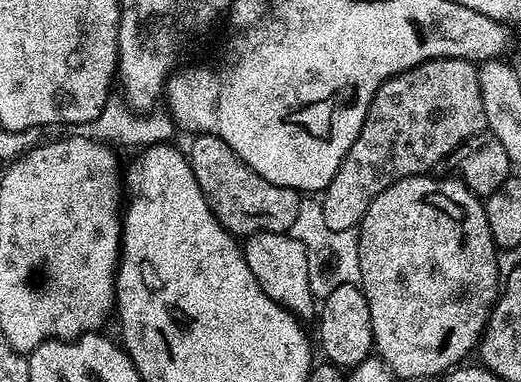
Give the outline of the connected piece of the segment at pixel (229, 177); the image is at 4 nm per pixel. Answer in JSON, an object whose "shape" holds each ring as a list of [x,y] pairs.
{"shape":[[[200,133],[192,141],[195,142],[191,145],[191,153],[189,152],[191,170],[213,211],[213,215],[225,229],[228,229],[239,239],[256,235],[283,235],[290,231],[293,227],[293,219],[297,219],[301,200],[298,189],[277,187],[273,183],[269,183],[269,179],[257,175],[257,171],[253,171],[253,167],[249,167],[242,161],[237,155],[237,151],[233,151],[233,147],[229,147],[229,143],[225,143],[225,139],[217,139],[208,133]]]}

